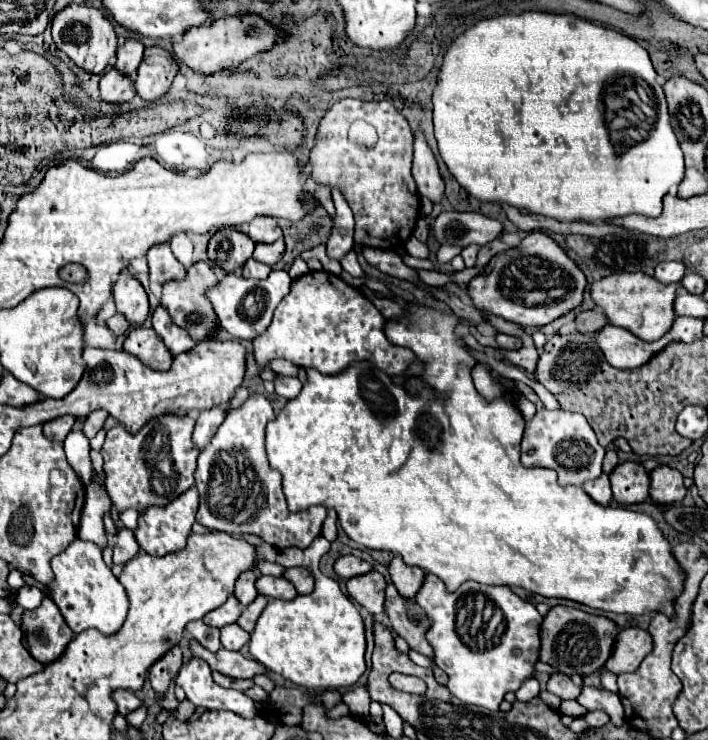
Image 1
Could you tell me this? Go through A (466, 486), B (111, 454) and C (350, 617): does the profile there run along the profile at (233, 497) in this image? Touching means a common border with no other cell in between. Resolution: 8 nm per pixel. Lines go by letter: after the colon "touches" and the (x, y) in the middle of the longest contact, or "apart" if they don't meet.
A: touches (280, 474)
B: touches (196, 469)
C: touches (297, 547)

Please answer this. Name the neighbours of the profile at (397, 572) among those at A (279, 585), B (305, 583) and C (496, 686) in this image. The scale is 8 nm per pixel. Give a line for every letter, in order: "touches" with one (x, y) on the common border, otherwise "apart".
A: apart
B: apart
C: touches (420, 585)

